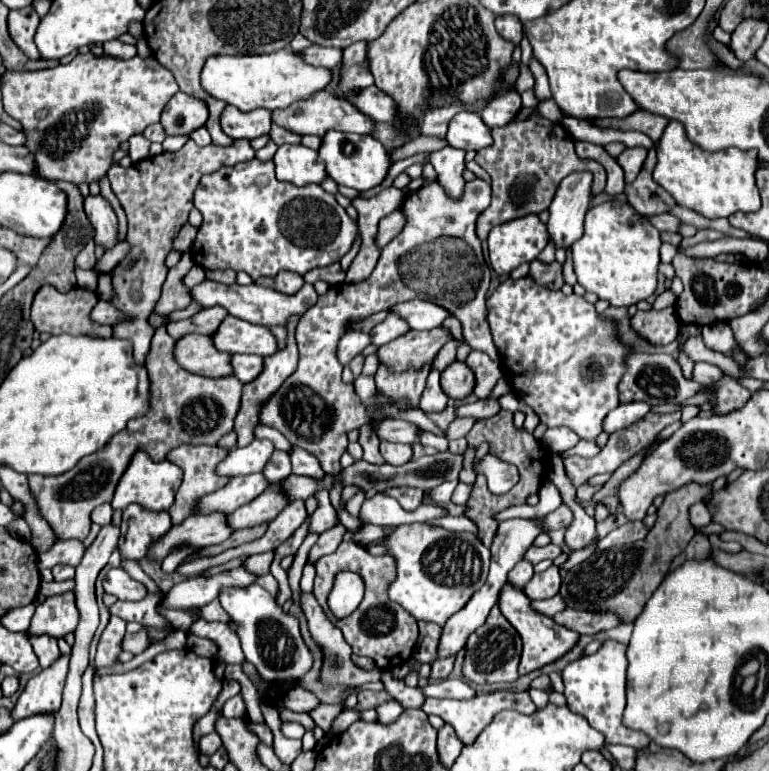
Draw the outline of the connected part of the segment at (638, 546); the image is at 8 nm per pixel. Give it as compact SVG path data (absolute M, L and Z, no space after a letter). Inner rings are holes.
M688 482L670 494L664 494L664 502L658 508L656 524L648 532L646 538L626 544L614 546L610 550L596 550L588 560L574 566L562 578L560 596L566 602L566 608L586 610L586 612L612 612L620 618L622 624L630 624L640 614L644 602L650 598L654 588L662 582L674 556L682 554L686 544L696 534L694 526L688 520L688 508L712 492L712 484Z

